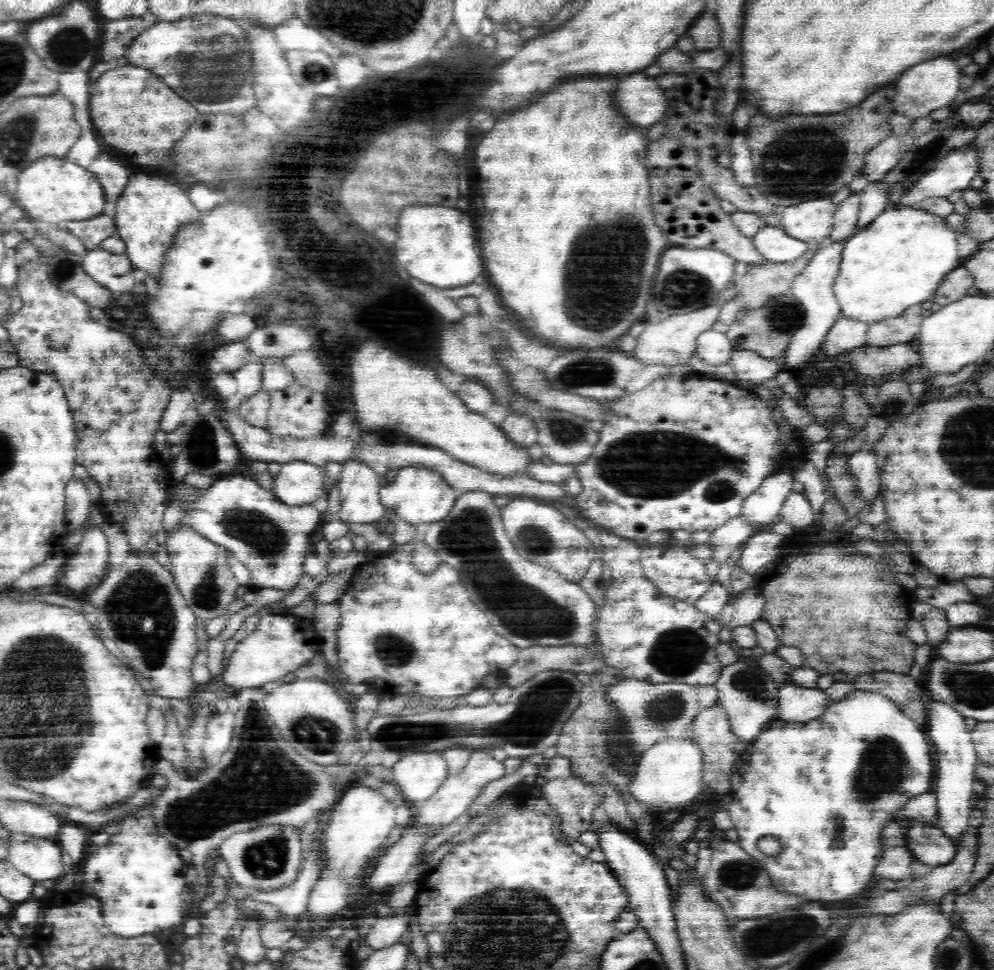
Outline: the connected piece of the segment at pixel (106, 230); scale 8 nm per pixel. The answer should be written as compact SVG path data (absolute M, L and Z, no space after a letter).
M106 214L90 220L70 220L66 222L66 229L80 237L88 251L98 248L105 238L117 234L115 221Z

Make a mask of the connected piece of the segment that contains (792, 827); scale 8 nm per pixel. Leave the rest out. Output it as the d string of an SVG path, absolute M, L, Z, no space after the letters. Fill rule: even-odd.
M854 690L842 700L833 702L832 706L826 708L826 712L816 720L793 723L776 718L767 729L762 731L762 734L756 737L756 742L750 743L752 750L748 750L750 752L748 772L741 775L741 787L732 792L732 802L726 809L732 817L733 828L738 832L740 847L768 871L772 885L784 893L804 896L804 900L824 900L824 902L848 900L862 894L868 888L868 882L872 880L874 869L880 860L882 827L893 821L893 816L904 808L904 804L910 800L910 797L932 790L934 770L932 770L932 758L930 758L930 742L927 733L924 734L924 730L920 730L920 726L900 709L898 703L878 691ZM763 836L775 836L781 843L781 851L773 856L762 853L756 847L756 843Z

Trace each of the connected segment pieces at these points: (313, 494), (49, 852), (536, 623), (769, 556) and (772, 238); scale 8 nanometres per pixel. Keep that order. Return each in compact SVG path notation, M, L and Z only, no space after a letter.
M303 460L282 463L273 482L272 496L290 506L312 504L318 498L326 498L336 483L329 479L326 470Z
M35 837L30 841L9 842L8 856L16 869L30 878L37 880L66 880L67 874L62 874L68 864L61 845L55 839Z
M471 490L463 492L454 503L448 517L440 522L428 524L419 533L425 545L432 548L441 563L458 571L460 582L469 598L488 614L494 630L507 638L518 649L531 646L578 645L588 648L599 642L597 638L598 614L594 602L578 583L569 582L558 571L545 568L536 562L525 560L510 541L504 529L500 507L493 501L494 495L488 491Z
M759 530L742 547L742 556L736 564L754 576L786 554L784 536Z
M766 225L753 236L755 247L774 264L793 264L813 245L798 240L778 226Z

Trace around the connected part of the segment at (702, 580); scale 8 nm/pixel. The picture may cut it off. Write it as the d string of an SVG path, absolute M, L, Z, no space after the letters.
M692 544L690 546L646 546L641 549L641 566L643 575L648 578L658 590L658 593L674 598L675 600L685 601L687 604L695 605L698 598L702 598L715 584L715 578L706 573L707 561L699 560L692 556Z

